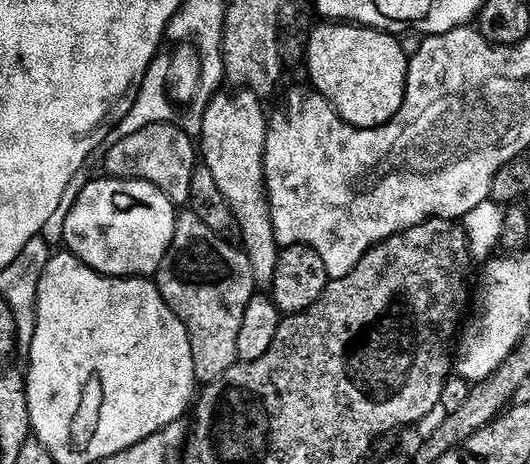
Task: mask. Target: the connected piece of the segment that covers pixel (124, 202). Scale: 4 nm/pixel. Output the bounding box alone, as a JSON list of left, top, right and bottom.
[62,177,179,278]

